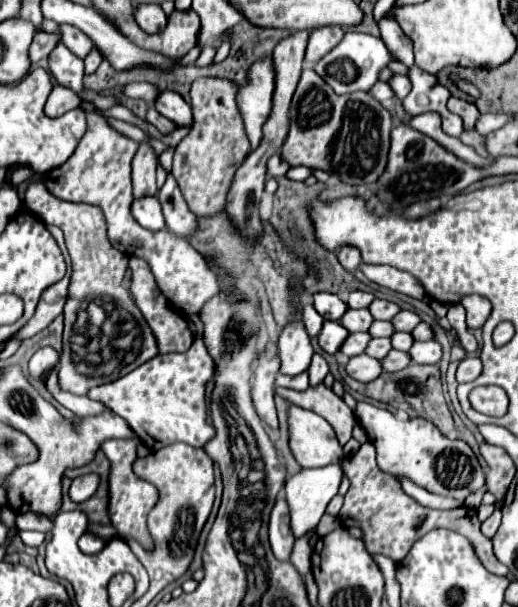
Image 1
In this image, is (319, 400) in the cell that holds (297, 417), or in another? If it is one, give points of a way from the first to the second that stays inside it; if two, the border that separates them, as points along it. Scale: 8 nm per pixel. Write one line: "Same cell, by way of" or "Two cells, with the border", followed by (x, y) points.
Two cells, with the border (290, 404), (313, 411), (326, 419), (328, 423), (332, 424), (334, 431), (337, 433), (336, 437), (340, 445), (343, 446)

